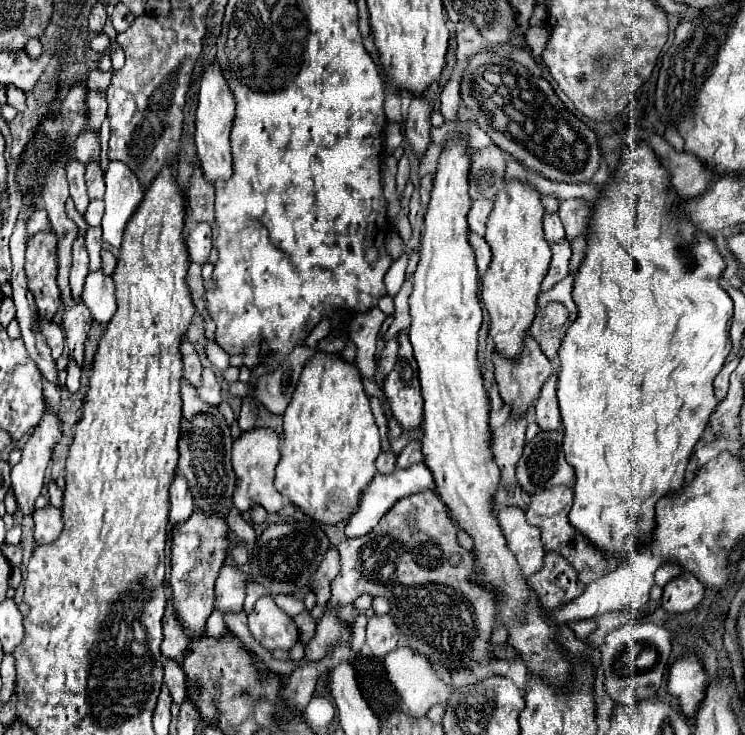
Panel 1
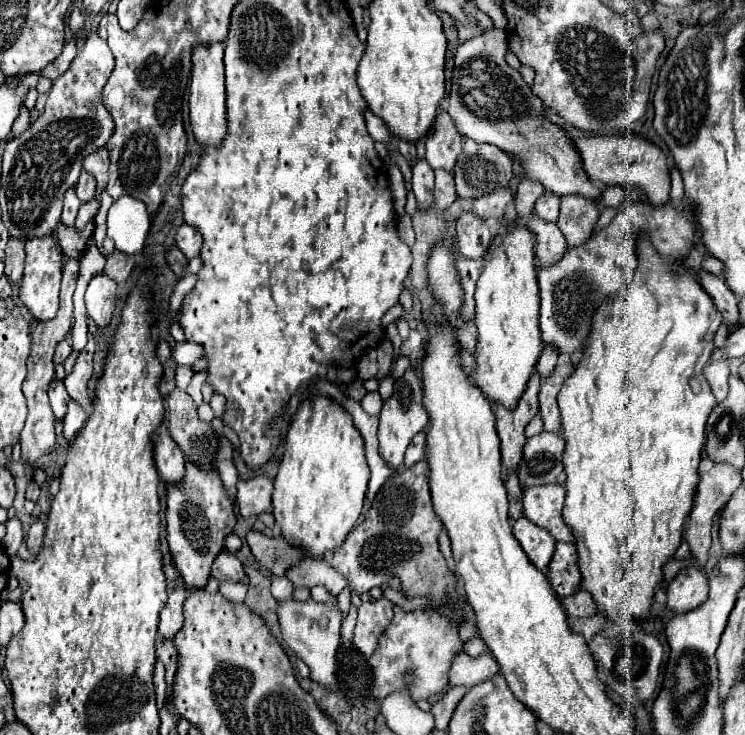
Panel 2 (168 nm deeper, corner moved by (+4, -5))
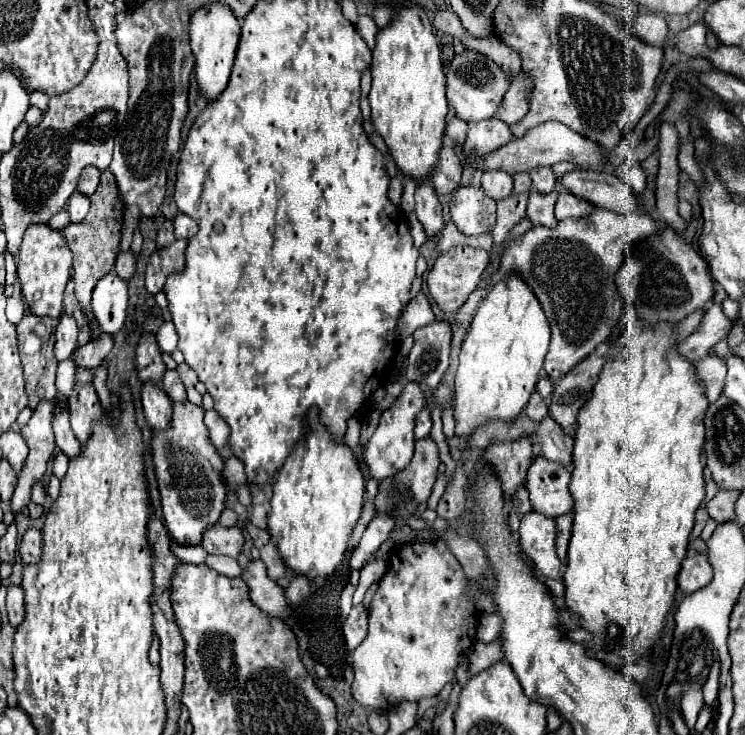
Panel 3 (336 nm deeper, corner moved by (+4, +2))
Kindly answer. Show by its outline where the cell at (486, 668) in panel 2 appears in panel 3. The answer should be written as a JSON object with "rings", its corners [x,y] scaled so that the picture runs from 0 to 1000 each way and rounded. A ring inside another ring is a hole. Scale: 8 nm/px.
{"rings":[[[651,835],[643,841],[643,852],[640,852],[640,871],[659,876],[667,865],[667,857],[672,854],[672,844],[667,844],[664,835]]]}

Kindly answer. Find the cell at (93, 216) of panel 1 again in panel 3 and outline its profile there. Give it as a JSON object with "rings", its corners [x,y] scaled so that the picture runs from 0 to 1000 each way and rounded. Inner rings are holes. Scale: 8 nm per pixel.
{"rings":[[[101,261],[95,267],[95,272],[93,272],[90,286],[95,291],[95,302],[101,302],[101,305],[109,302],[117,294],[117,288],[119,288],[119,269],[114,264],[109,264],[109,261]]]}

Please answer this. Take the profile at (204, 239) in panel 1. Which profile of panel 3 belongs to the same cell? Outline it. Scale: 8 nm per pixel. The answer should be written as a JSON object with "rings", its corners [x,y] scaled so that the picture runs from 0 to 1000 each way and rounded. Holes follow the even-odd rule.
{"rings":[[[240,288],[232,297],[232,305],[235,305],[235,321],[238,324],[254,327],[254,324],[259,324],[259,316],[264,316],[264,305],[254,294],[248,294],[246,288]]]}

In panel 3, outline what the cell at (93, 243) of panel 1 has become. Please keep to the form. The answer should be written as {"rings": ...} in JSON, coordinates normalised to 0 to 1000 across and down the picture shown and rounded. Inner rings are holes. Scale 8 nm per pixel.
{"rings":[[[82,490],[77,498],[77,533],[85,539],[93,539],[93,533],[98,531],[98,512],[101,512],[101,493],[93,490]]]}

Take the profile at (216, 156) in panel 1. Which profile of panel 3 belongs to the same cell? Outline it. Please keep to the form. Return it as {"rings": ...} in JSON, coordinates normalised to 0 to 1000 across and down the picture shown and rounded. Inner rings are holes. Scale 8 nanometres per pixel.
{"rings":[[[286,5],[281,11],[270,11],[256,22],[254,33],[254,49],[256,49],[256,71],[262,79],[262,109],[267,117],[267,128],[278,136],[286,139],[291,131],[302,122],[310,90],[315,82],[315,68],[318,68],[318,54],[321,54],[321,30],[310,19],[305,8]]]}

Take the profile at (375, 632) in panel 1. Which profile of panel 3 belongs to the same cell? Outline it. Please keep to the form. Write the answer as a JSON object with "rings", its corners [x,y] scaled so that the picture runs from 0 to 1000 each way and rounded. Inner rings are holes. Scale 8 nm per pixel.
{"rings":[[[487,822],[474,824],[466,844],[460,846],[460,865],[466,884],[477,884],[493,865],[493,849],[495,849],[495,833]]]}

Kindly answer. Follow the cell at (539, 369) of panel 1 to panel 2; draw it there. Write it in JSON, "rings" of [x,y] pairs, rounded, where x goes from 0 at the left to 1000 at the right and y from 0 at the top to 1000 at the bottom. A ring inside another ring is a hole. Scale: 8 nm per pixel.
{"rings":[[[718,507],[707,521],[705,537],[697,543],[697,551],[691,556],[662,551],[664,570],[667,570],[664,581],[672,597],[672,627],[681,641],[694,641],[699,630],[699,611],[707,600],[705,581],[723,559],[721,535],[723,535],[723,510]]]}

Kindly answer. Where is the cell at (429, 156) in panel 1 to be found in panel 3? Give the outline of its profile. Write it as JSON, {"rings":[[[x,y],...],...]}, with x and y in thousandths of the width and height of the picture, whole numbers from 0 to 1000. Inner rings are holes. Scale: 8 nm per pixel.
{"rings":[[[608,161],[597,174],[597,185],[605,190],[608,199],[613,199],[616,193],[624,190],[624,180],[627,180],[627,169],[616,161]]]}

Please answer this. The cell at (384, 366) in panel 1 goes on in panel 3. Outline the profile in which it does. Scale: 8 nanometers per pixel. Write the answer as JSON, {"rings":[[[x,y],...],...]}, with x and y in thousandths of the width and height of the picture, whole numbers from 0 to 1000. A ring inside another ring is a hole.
{"rings":[[[584,435],[576,444],[560,446],[554,452],[557,468],[546,484],[544,512],[546,517],[562,520],[584,531],[603,498],[603,465],[605,441]]]}

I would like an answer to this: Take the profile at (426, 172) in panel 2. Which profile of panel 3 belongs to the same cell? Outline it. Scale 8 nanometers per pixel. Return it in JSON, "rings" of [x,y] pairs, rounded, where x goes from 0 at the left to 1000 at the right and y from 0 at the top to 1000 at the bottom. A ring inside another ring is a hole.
{"rings":[[[565,245],[560,250],[557,259],[557,291],[562,297],[562,302],[568,305],[573,324],[581,324],[595,307],[595,297],[592,297],[592,275],[584,264],[584,256],[579,253],[576,245]]]}

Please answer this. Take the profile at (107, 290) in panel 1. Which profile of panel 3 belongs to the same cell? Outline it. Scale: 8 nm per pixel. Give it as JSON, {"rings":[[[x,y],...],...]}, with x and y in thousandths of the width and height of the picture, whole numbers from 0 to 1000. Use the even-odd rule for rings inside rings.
{"rings":[[[154,370],[138,376],[125,392],[122,419],[138,452],[154,454],[162,449],[170,427],[170,384]]]}

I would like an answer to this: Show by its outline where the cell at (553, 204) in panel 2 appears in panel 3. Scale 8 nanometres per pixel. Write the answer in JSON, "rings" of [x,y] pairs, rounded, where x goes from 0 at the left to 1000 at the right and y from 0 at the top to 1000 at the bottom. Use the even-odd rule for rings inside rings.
{"rings":[[[723,229],[721,234],[713,234],[713,245],[715,245],[715,256],[723,264],[740,264],[748,253],[748,239],[742,239],[740,229]]]}

